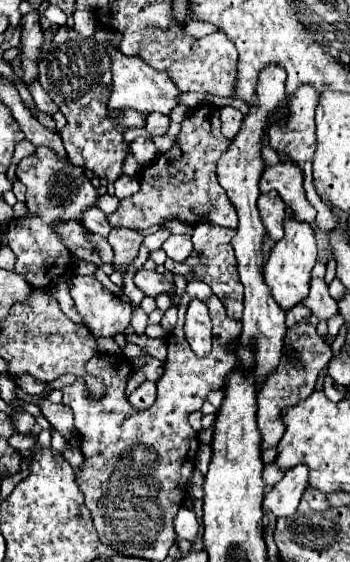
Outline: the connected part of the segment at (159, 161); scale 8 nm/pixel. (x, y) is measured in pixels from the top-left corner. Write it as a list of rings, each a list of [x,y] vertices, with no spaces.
[[[202,104],[194,108],[180,126],[182,130],[176,136],[174,146],[140,170],[140,192],[120,200],[118,210],[106,216],[110,226],[144,230],[158,226],[164,220],[178,220],[186,226],[196,226],[200,222],[234,226],[230,214],[232,202],[216,176],[216,162],[230,146],[230,140],[220,134],[220,110],[210,104]]]

